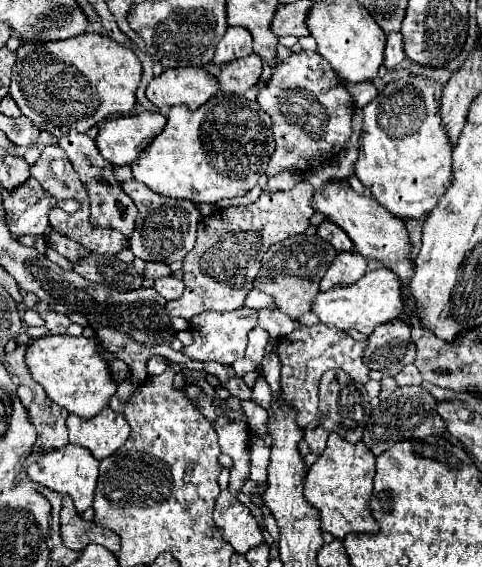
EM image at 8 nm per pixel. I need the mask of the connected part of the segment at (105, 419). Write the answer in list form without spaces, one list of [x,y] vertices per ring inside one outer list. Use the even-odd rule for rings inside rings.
[[[110,407],[98,413],[94,421],[82,421],[80,417],[68,415],[66,427],[68,441],[72,445],[86,447],[98,461],[116,453],[130,435],[130,425],[126,425],[124,415],[114,413]]]

